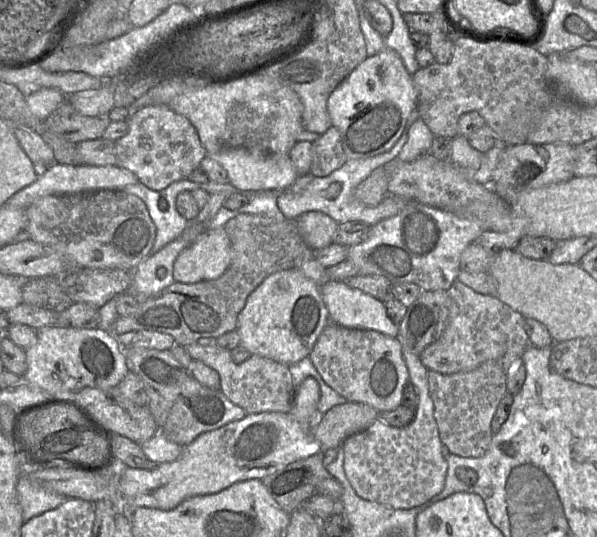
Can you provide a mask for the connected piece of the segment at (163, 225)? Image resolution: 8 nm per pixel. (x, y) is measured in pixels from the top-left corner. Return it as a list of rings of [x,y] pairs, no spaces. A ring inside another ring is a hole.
[[[189,178],[170,184],[163,190],[153,190],[138,182],[127,185],[121,189],[128,194],[133,194],[141,199],[150,214],[156,227],[156,238],[150,254],[157,253],[165,245],[178,238],[185,230],[188,220],[176,209],[177,196],[184,191],[200,189],[208,183],[195,183]]]

